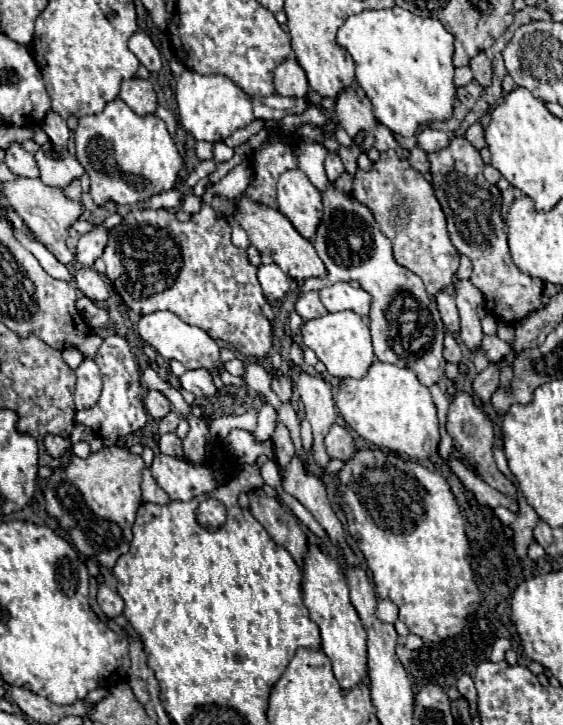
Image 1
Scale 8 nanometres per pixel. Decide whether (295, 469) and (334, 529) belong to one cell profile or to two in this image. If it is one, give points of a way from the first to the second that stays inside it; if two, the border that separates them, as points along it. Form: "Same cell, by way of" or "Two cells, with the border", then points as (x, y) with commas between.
Same cell, by way of (315, 505)

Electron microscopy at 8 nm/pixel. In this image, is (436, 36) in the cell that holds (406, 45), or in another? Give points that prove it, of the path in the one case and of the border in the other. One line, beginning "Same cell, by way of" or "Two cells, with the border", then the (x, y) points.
Same cell, by way of (421, 42)

